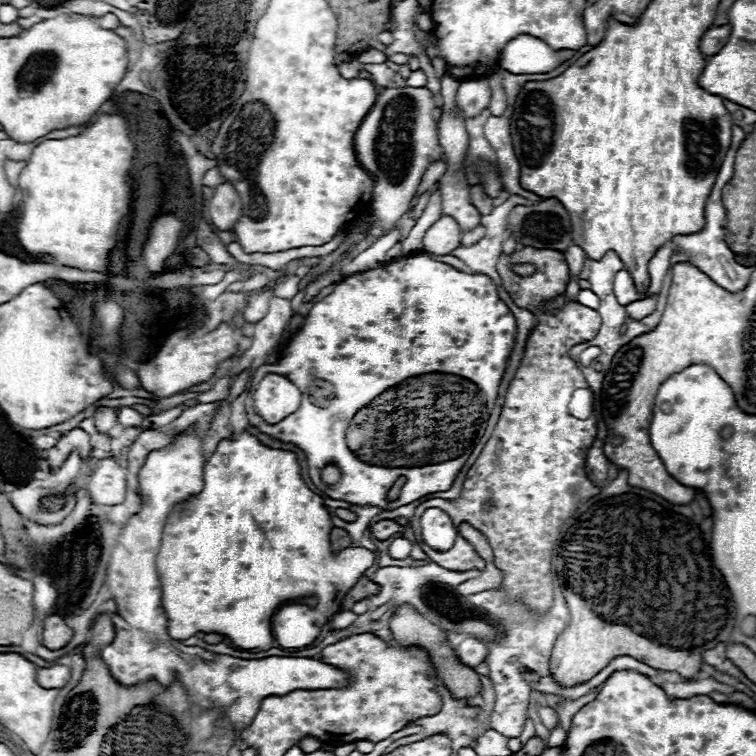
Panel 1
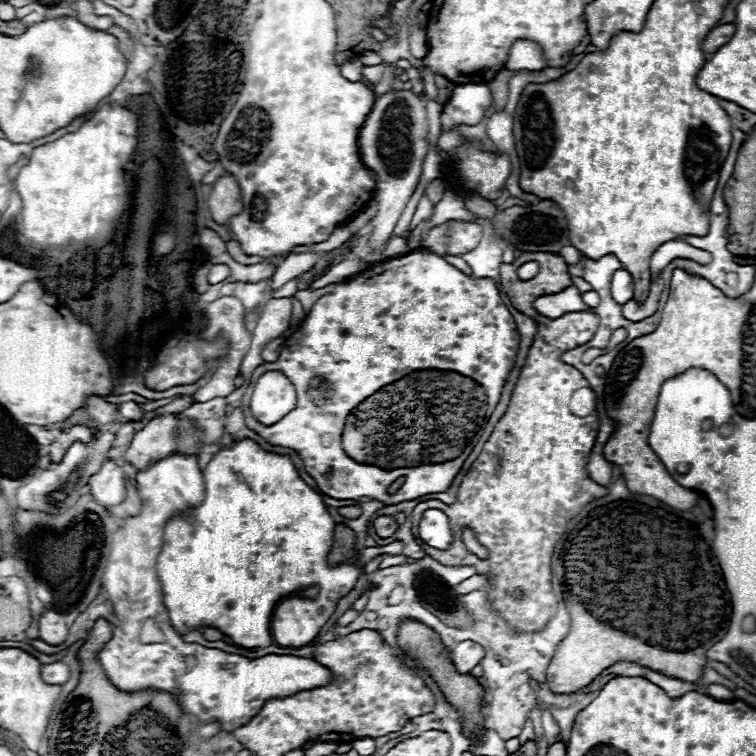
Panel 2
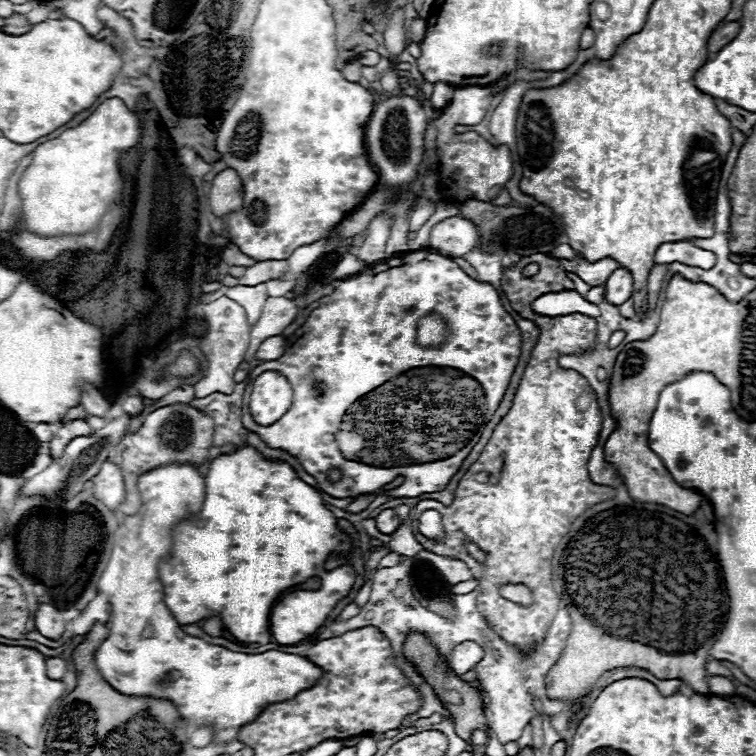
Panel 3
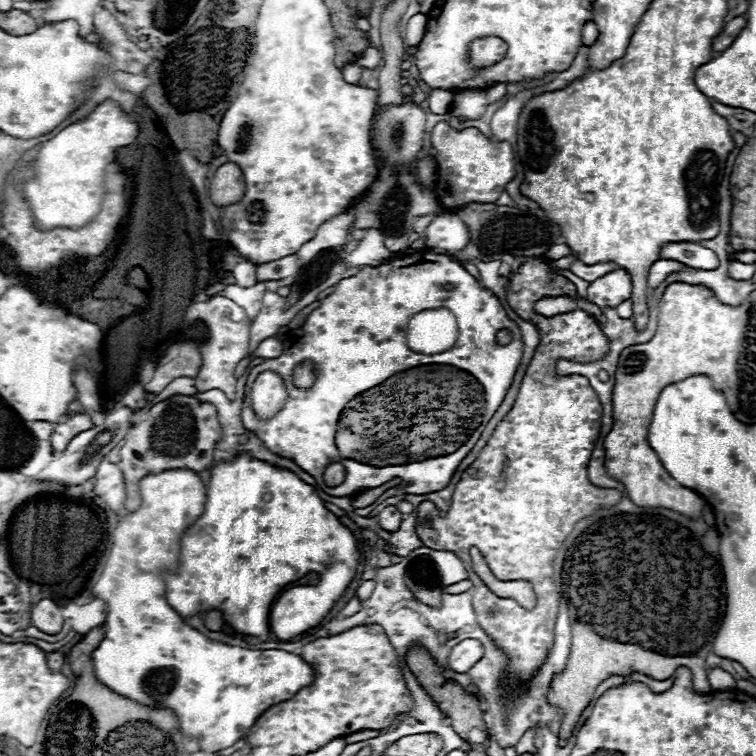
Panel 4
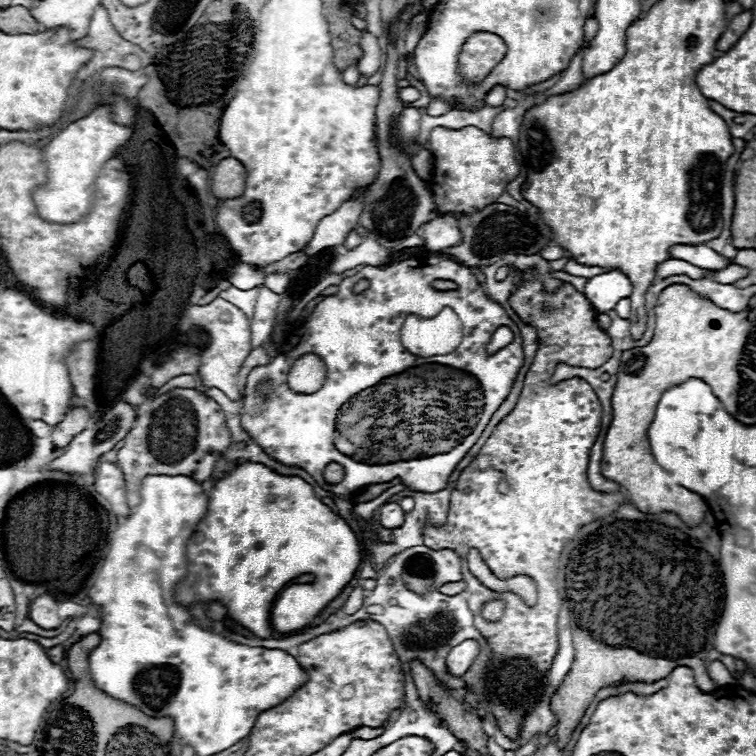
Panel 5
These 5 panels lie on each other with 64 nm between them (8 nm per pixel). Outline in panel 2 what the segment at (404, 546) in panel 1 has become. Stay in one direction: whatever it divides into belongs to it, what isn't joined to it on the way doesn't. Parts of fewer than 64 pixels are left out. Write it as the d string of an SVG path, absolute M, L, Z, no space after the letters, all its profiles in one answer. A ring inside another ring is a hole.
M246 438L234 442L230 450L220 450L206 466L204 480L206 498L202 506L190 508L166 524L164 548L158 556L158 578L164 588L164 604L180 634L198 626L216 626L240 646L266 648L272 644L270 614L284 596L314 584L332 596L348 594L356 584L361 568L370 560L380 554L402 554L402 544L392 542L358 551L353 564L330 568L326 556L332 548L336 524L326 510L322 496L302 482L288 456L266 452L254 440Z

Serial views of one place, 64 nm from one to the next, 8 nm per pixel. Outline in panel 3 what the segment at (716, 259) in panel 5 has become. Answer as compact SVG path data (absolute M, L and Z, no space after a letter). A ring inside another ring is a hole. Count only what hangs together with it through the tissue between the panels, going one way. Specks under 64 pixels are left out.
M666 242L656 252L656 264L670 264L670 262L684 262L688 266L698 268L712 268L716 264L716 256L710 250L702 250L692 242Z

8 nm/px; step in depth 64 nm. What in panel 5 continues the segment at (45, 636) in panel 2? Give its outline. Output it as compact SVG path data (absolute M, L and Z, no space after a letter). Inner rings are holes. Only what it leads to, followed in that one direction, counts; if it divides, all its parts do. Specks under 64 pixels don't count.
M42 594L30 604L30 620L42 628L58 628L62 618L58 616L58 602L50 594Z

